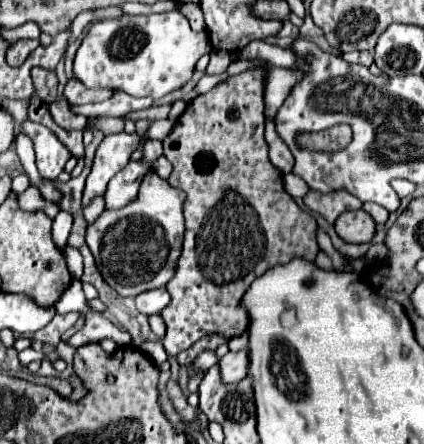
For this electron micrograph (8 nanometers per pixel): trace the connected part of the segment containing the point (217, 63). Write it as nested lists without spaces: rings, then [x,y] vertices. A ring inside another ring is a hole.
[[[210,51],[210,65],[208,65],[206,73],[208,75],[222,75],[234,59],[236,57],[228,51]]]

